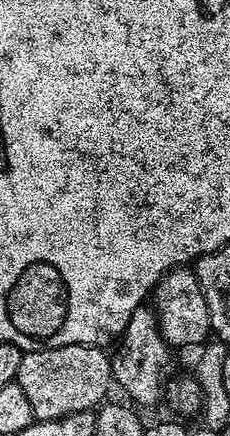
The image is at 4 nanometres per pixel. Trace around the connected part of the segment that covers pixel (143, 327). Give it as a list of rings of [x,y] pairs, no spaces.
[[[143,304],[135,308],[135,312],[131,312],[125,325],[125,333],[119,339],[119,345],[121,347],[111,354],[113,382],[121,385],[134,398],[132,401],[138,407],[153,406],[157,401],[160,403],[165,384],[174,373],[174,351],[162,336],[161,329],[157,327],[157,315],[152,305]]]

